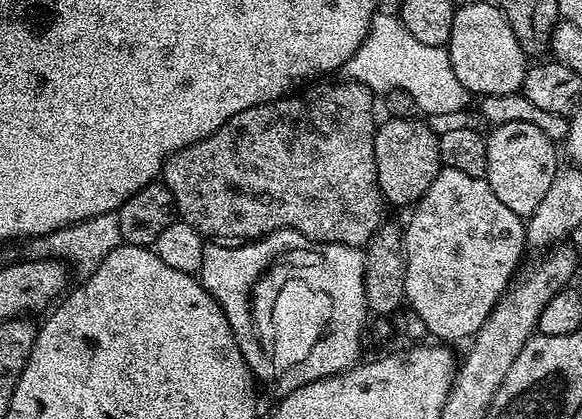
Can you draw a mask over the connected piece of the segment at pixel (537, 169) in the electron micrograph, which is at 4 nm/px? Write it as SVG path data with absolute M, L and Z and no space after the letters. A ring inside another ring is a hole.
M507 122L496 125L488 133L487 170L484 179L489 181L491 190L515 214L528 218L545 197L554 181L559 163L557 163L558 145L538 126L529 122Z

